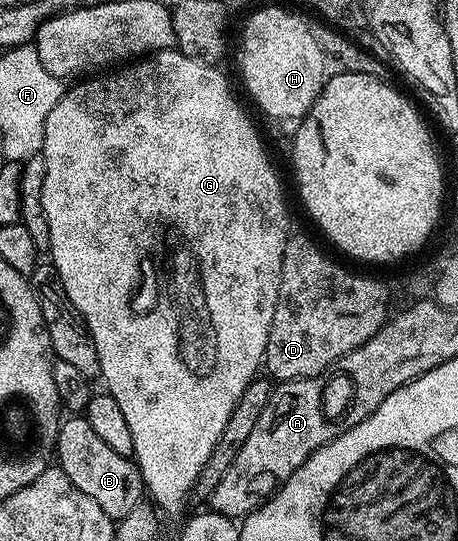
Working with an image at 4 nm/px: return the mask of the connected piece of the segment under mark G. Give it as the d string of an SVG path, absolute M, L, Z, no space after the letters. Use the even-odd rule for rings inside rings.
M172 48L140 57L102 76L84 77L72 85L75 86L72 90L71 87L64 89L61 100L53 104L53 112L49 112L49 120L45 120L45 140L41 151L45 160L45 184L41 188L38 206L45 212L49 224L50 265L97 348L97 360L101 360L99 378L107 385L104 386L106 393L117 400L129 424L135 453L133 461L143 478L146 497L164 515L182 512L187 494L189 498L194 491L195 481L209 456L213 456L213 448L217 448L217 440L221 440L221 432L225 432L233 408L237 408L237 400L241 400L245 388L249 388L264 365L269 328L273 324L273 312L277 312L277 296L281 288L281 260L289 237L287 202L283 199L279 174L250 116L239 107L226 76L219 68L215 64L198 62L196 58Z

